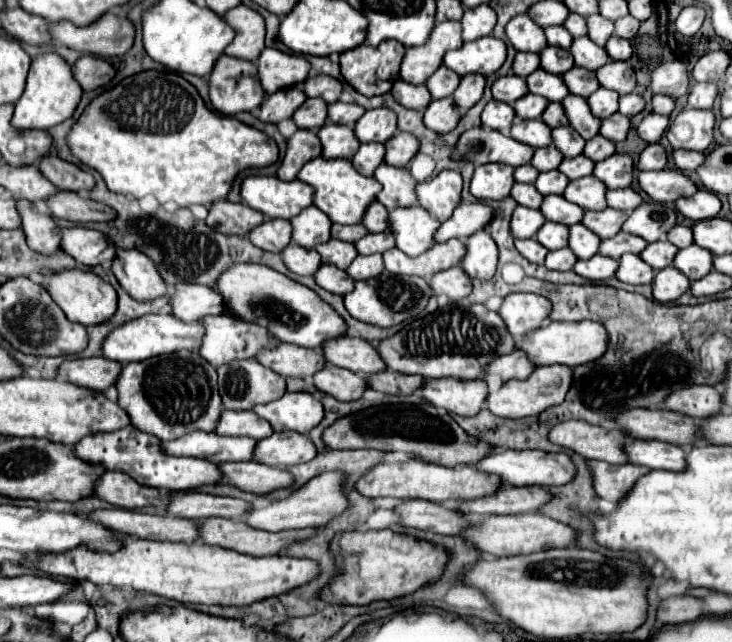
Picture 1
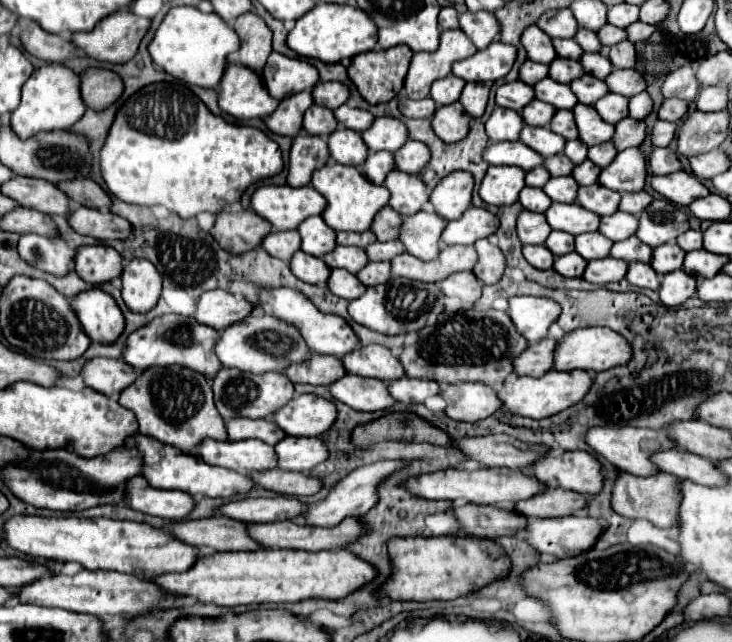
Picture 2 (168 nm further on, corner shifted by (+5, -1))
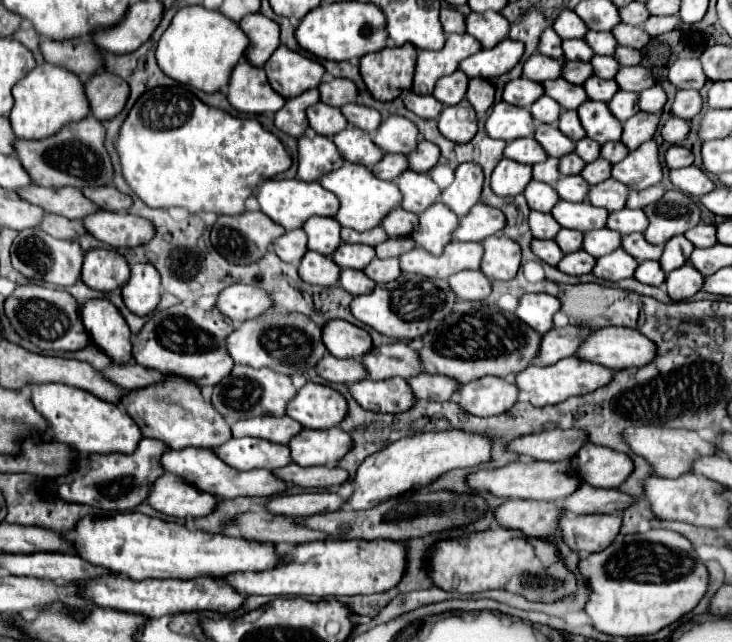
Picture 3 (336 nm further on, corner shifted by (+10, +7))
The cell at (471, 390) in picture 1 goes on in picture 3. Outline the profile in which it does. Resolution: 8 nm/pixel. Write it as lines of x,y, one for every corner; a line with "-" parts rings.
480,377
458,387
458,405
472,415
492,417
508,411
518,397
514,383
498,377

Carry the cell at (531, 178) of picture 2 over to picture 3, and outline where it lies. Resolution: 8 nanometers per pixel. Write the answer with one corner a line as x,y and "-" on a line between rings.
548,157
546,161
532,165
532,179
536,179
536,181
542,181
542,183
552,185
552,181
556,181
558,175
560,173
556,169
556,159
554,157

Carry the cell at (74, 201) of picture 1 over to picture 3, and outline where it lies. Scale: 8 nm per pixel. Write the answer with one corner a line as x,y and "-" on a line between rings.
104,209
86,215
82,219
82,225
98,241
108,243
112,247
142,245
152,235
152,225
146,219
130,213
114,213

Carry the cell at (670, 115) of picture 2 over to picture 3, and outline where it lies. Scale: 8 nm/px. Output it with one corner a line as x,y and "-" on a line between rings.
676,91
672,113
682,119
692,119
702,109
702,97
698,91

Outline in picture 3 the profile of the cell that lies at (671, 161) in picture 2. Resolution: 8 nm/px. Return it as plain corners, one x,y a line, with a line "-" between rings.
670,145
668,151
666,151
666,155
664,155
664,161
666,161
666,165
668,165
670,169
688,167
688,165
692,165
694,155
692,155
688,149
680,147
680,145

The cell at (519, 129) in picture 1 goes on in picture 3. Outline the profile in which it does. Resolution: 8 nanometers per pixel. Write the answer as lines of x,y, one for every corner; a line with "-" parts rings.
538,125
534,135
532,135
540,145
542,149
550,155
550,157
562,157
564,153
572,153
574,151
574,141
570,141
564,133
560,133
558,127
554,125

